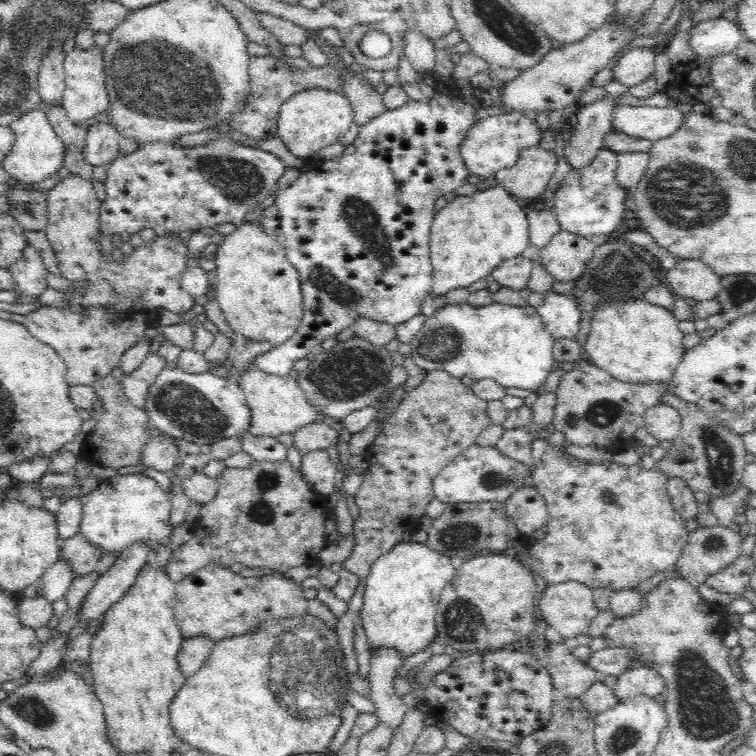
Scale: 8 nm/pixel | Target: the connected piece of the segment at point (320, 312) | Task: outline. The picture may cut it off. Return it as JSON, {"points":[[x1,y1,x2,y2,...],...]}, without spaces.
{"points":[[448,88,442,93,435,93,431,101,422,103,414,101,411,98,400,108,394,110,387,109,384,114,372,118,368,124,364,124,359,128,359,133,352,143,346,146,345,151,334,158,338,160,338,170,330,170,330,172,322,172,322,170,310,170,300,174,300,177,288,188,279,190,275,193,272,199,265,205,265,209,260,217,264,233,270,239,280,243,286,250,286,259,291,262,299,272,301,282,301,293,303,294,304,314,297,328,296,334,290,340,283,342,278,347,272,347,268,352,256,357,252,362,254,369,263,370,268,374,277,374,278,376,286,376,292,369,292,366,300,360,308,356,308,352,328,340,328,338,336,338,342,330,351,328,352,324,358,318,368,318,378,323,386,323,391,326,404,324,411,318,421,314,422,303,425,296,431,292,432,288,432,272,433,266,431,263,431,228,433,226,436,210,434,205,436,200,443,197,451,197,455,190,462,188,468,183,471,173,468,167,464,165,464,159,460,154,460,146,472,125,476,122,474,113,477,106,472,105,472,102,464,100,463,96,459,95,457,88]]}

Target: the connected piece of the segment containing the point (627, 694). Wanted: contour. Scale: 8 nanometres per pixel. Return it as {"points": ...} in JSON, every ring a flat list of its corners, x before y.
{"points":[[635,665,632,669,619,674,614,686,614,695,618,701,626,701,637,695,644,695,654,699,664,693,666,683,656,670,642,665]]}

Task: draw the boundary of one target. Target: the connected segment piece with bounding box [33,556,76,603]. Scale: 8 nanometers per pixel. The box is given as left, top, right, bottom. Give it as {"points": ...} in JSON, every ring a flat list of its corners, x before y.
{"points":[[60,556,60,558,46,570,38,584,34,583,33,585,37,586,37,596,48,598,49,601,53,603,67,596,74,577,76,576,72,567]]}

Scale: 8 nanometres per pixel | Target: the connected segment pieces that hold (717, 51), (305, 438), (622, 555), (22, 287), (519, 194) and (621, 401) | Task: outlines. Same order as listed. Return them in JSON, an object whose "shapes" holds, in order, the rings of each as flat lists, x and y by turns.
{"shapes":[[[722,17,697,23,689,34,689,46,700,58,732,54,746,41,740,25]],[[315,420,312,424,296,430,293,434,293,446,302,455,309,454,316,450,326,451,334,442,338,440,338,433,324,421]],[[537,439,532,443,532,465,534,470,530,477,531,483,535,489,544,497,548,509,548,522,546,522,547,533,543,539,537,540,529,549,530,564,529,569,536,572,540,577,547,580,548,583,560,584,561,582,576,581,589,586,591,589,604,587,612,590,624,590,626,588,635,588,640,582,652,578,658,572,666,572,668,568,675,566,676,561,682,554,684,545,687,544,689,537,686,530,686,519,678,512,672,504,667,491,667,476,654,469,642,468,639,464,627,466,618,465,612,461,600,464,586,463,583,460,574,458,566,459,556,450,556,446,548,443,545,439]],[[28,244,23,256,9,266,10,274,14,281,14,296,36,296,38,297,47,288,46,267,40,257,40,251]],[[538,145,522,149,518,162,494,177,512,197,529,205,540,201,556,170,556,155]],[[586,360,579,367,565,371,555,391,553,424,555,430,563,432,568,444,624,451,632,448,637,438,637,428,643,427,643,414,651,406,660,404,660,397,668,390,666,382,636,384,616,380,611,374]]]}

